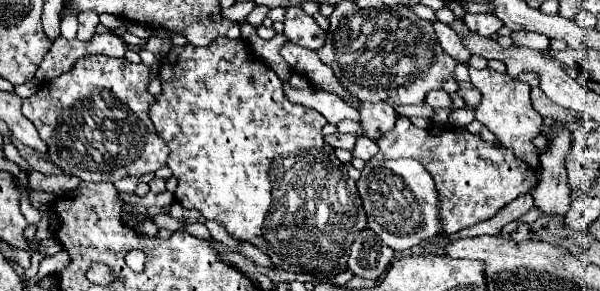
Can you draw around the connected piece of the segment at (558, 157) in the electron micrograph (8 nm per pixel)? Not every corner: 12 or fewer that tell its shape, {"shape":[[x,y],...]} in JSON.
{"shape":[[556,127],[540,157],[532,193],[544,217],[564,217],[572,203],[564,169],[570,133]]}

